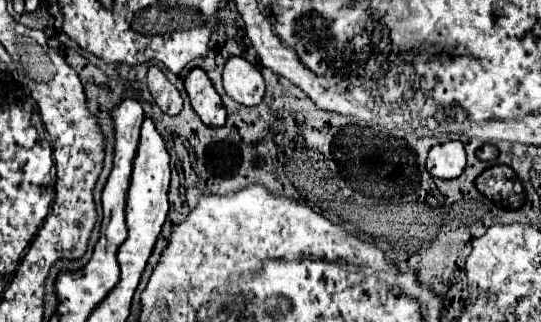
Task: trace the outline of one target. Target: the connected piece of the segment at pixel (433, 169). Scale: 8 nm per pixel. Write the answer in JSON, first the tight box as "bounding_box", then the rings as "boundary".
{"bounding_box":[426,140,466,180],"boundary":[[[458,140],[432,146],[428,152],[426,168],[436,178],[444,178],[444,180],[458,178],[464,172],[464,166],[466,166],[466,152],[462,142]]]}

